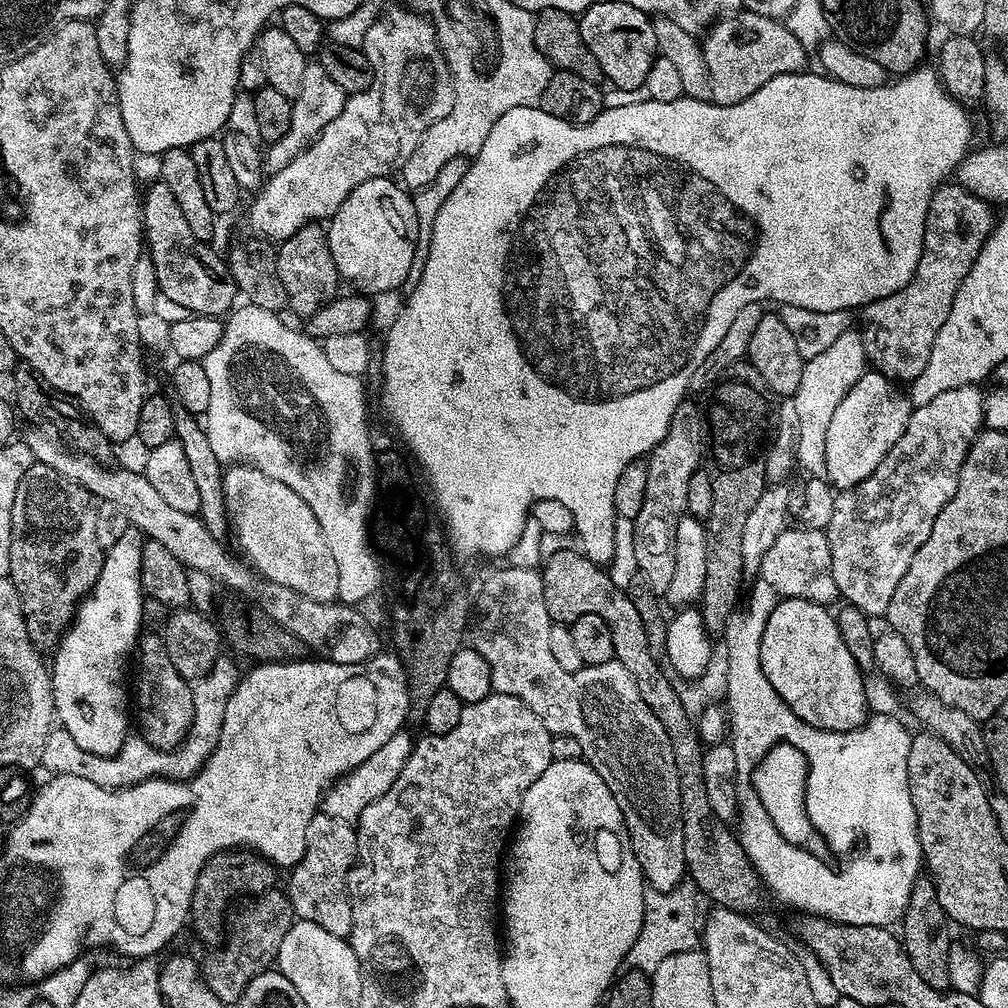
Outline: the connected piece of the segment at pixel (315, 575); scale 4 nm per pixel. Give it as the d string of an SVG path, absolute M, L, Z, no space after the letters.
M236 462L224 474L224 501L231 531L244 551L243 559L265 580L290 586L314 602L333 603L338 597L338 566L330 554L330 542L322 534L314 510L278 478L262 474L250 464Z

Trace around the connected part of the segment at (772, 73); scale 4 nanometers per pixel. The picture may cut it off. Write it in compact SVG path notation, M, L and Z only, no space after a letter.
M747 10L716 21L702 40L706 70L710 70L711 103L737 104L754 90L762 90L770 78L803 72L809 67L809 49L794 36L784 22L771 20Z

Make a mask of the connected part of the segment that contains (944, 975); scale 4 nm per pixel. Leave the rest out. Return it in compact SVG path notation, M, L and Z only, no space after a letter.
M921 874L916 877L914 886L910 890L910 902L904 911L902 921L902 943L904 953L910 958L910 966L918 970L922 982L939 992L947 992L950 988L950 970L948 969L948 957L954 947L954 941L948 937L944 927L949 927L950 921L945 916L942 906L938 902L936 883L931 875Z

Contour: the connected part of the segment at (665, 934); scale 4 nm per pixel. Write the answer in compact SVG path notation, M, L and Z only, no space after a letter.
M685 880L672 892L645 889L643 926L639 938L628 952L628 960L634 962L648 955L649 967L656 967L672 954L682 953L697 947L700 942L700 917L698 918L698 893L696 886Z

